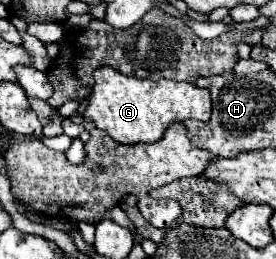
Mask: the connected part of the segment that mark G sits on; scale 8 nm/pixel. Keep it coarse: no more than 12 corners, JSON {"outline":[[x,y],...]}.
{"outline":[[94,71],[84,119],[116,143],[152,143],[174,121],[210,121],[192,83]]}

